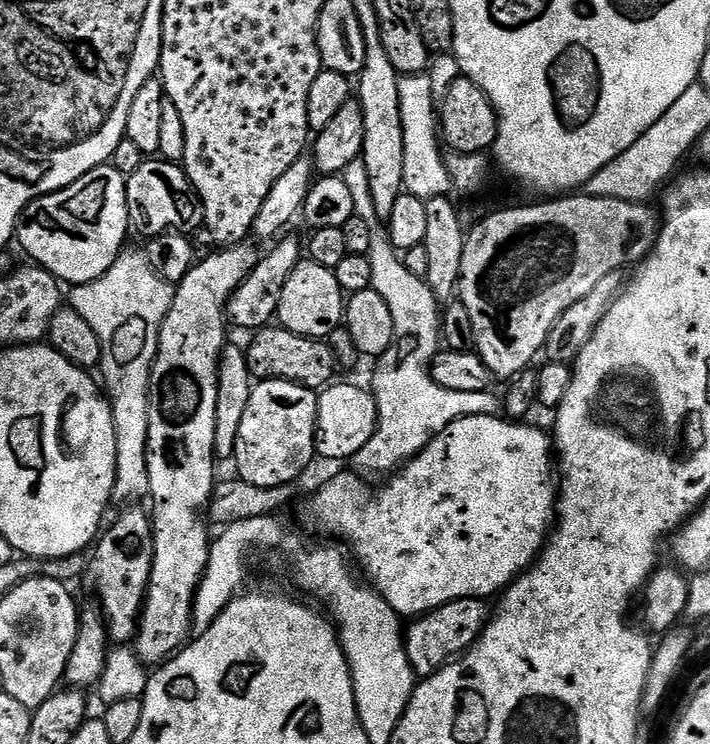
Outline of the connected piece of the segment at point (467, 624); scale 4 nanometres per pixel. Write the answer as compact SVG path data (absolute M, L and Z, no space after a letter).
M471 596L470 598L458 598L433 612L426 612L422 616L415 617L412 624L407 625L404 632L404 649L406 658L410 658L410 666L416 671L417 677L433 676L438 669L445 664L451 664L457 656L463 656L473 642L484 632L490 619L490 604L487 599Z

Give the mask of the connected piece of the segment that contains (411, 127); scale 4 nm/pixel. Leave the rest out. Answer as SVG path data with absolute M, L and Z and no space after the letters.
M426 74L401 76L398 103L402 105L402 142L406 145L406 167L402 169L404 192L426 202L451 197L454 192L452 175L445 153L440 153L442 136L438 131L438 97L434 94L432 80Z

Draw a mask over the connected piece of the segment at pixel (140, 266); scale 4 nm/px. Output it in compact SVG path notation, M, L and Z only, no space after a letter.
M125 250L119 258L106 270L102 278L89 284L78 284L71 289L72 300L70 307L78 310L94 334L98 334L100 343L100 362L98 372L104 375L103 387L106 389L109 404L112 405L114 418L114 446L116 447L116 477L112 491L112 504L118 506L132 506L143 496L150 493L150 474L148 473L148 435L150 434L150 402L148 401L148 387L152 363L156 360L156 351L160 341L160 327L172 305L173 285L165 280L150 266L148 257L143 251Z

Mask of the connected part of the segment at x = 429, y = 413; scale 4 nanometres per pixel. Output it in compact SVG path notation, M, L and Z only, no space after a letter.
M363 160L350 162L342 175L350 194L354 194L356 215L370 224L370 250L367 257L372 271L371 287L382 294L382 298L386 298L386 306L390 306L390 318L394 318L392 345L375 361L376 373L370 383L370 391L376 397L378 406L378 426L374 438L370 438L370 442L358 450L354 468L360 474L392 474L414 459L439 432L446 430L446 426L464 416L473 415L473 401L457 392L443 392L433 385L430 371L432 358L442 344L441 305L430 290L428 281L406 270L403 259L388 241L387 227L377 222Z

